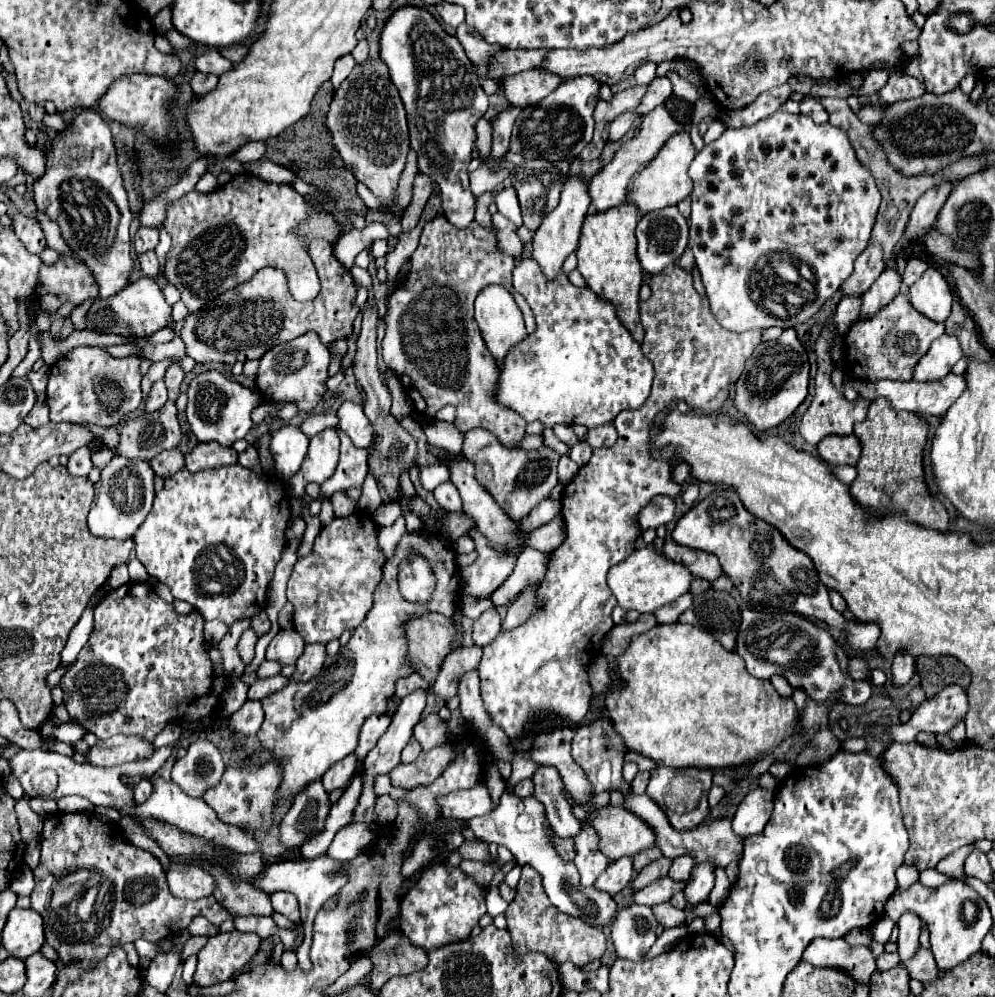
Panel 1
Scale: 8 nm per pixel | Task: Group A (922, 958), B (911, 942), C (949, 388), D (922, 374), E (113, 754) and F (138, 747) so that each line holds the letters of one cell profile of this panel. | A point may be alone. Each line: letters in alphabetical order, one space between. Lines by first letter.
A
B
C
D
E F

